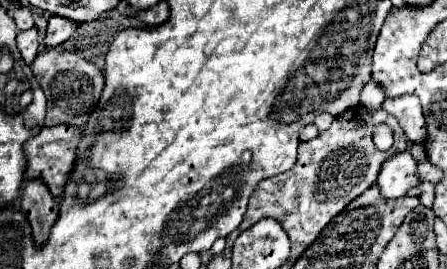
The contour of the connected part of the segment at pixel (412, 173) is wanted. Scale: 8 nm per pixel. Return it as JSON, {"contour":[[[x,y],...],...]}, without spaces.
{"contour":[[[405,151],[383,161],[377,177],[377,185],[383,197],[403,197],[407,189],[415,187],[417,183],[417,161],[411,157],[411,153]]]}

